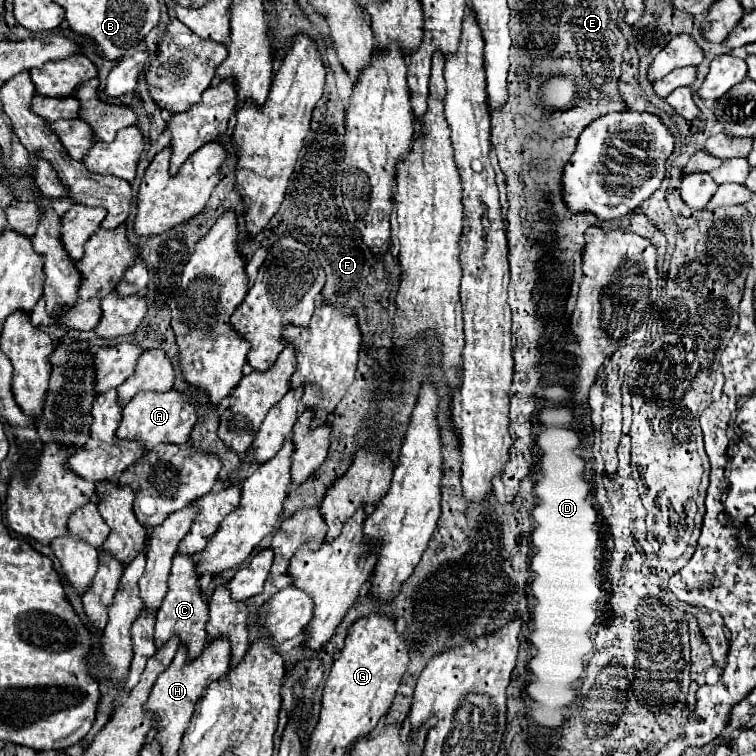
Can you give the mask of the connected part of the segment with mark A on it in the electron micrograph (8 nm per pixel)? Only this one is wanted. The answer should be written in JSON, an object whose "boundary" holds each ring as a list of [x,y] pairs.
{"boundary":[[[177,390],[169,392],[139,392],[129,404],[123,408],[123,418],[117,428],[119,440],[135,440],[143,446],[143,450],[151,450],[157,444],[185,444],[195,426],[197,414],[191,394],[181,394]]]}

